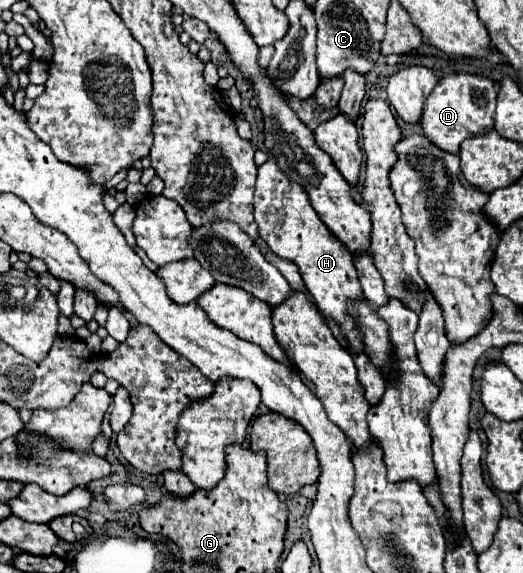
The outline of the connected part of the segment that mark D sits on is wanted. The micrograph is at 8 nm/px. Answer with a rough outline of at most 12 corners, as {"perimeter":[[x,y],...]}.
{"perimeter":[[447,74],[423,106],[423,134],[441,150],[493,128],[497,86]]}

